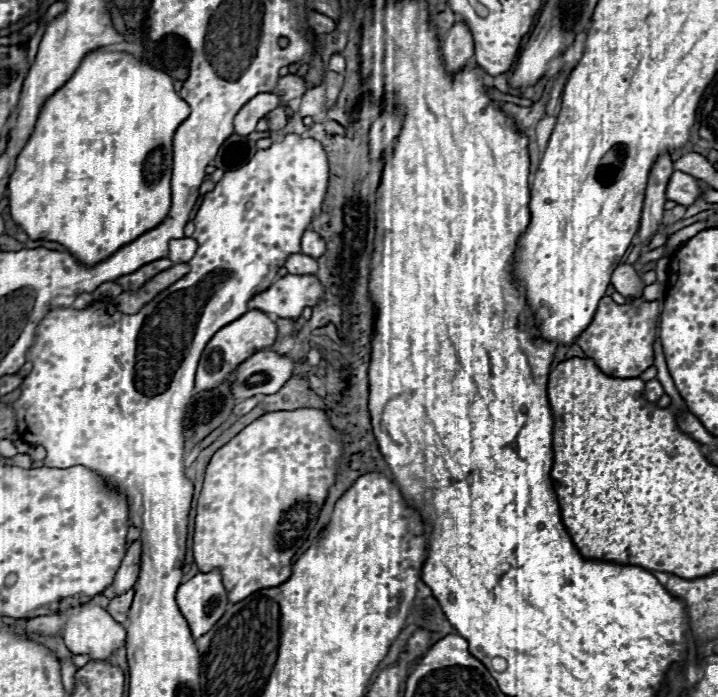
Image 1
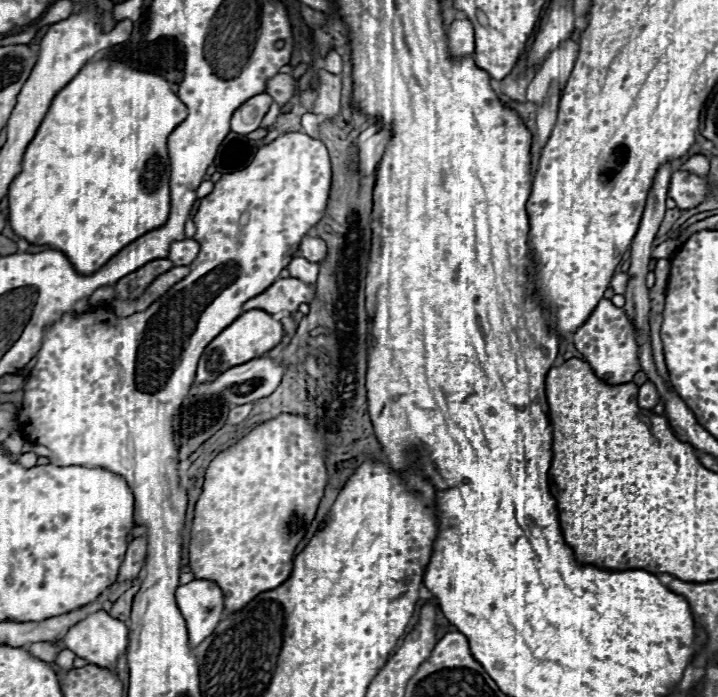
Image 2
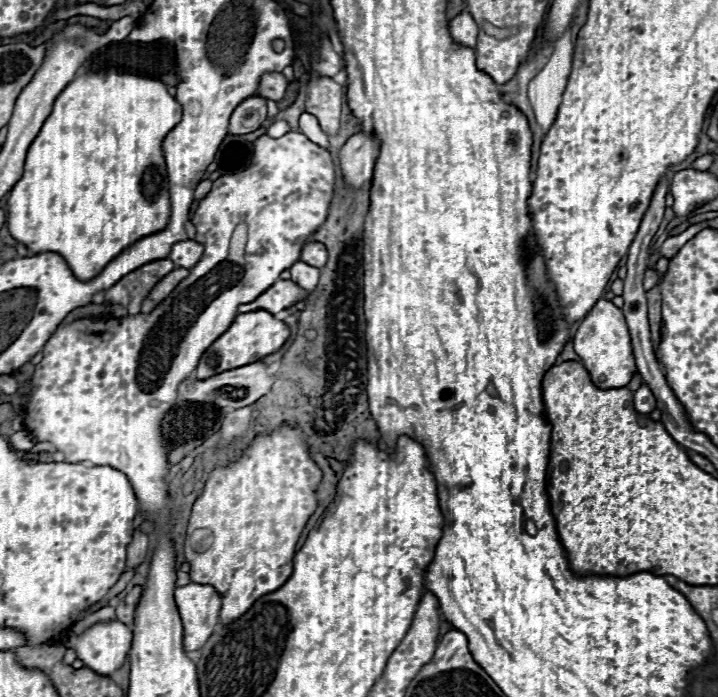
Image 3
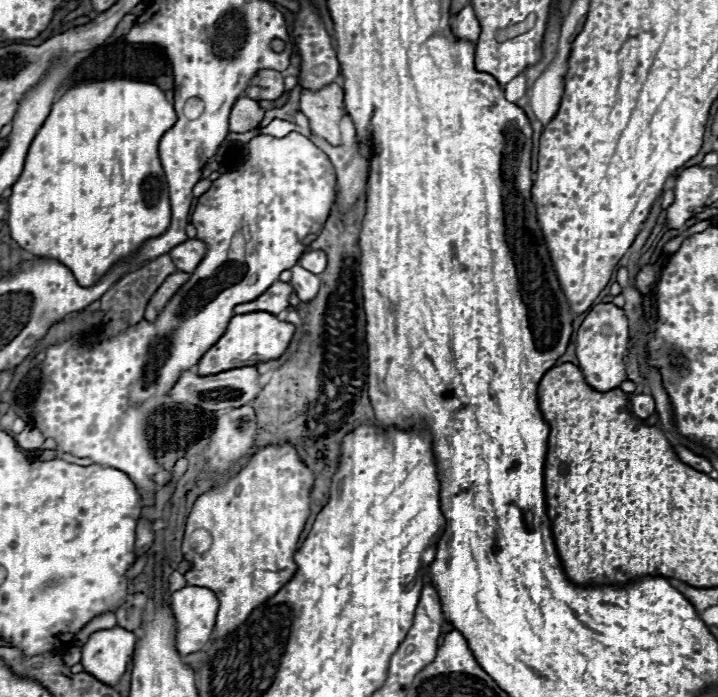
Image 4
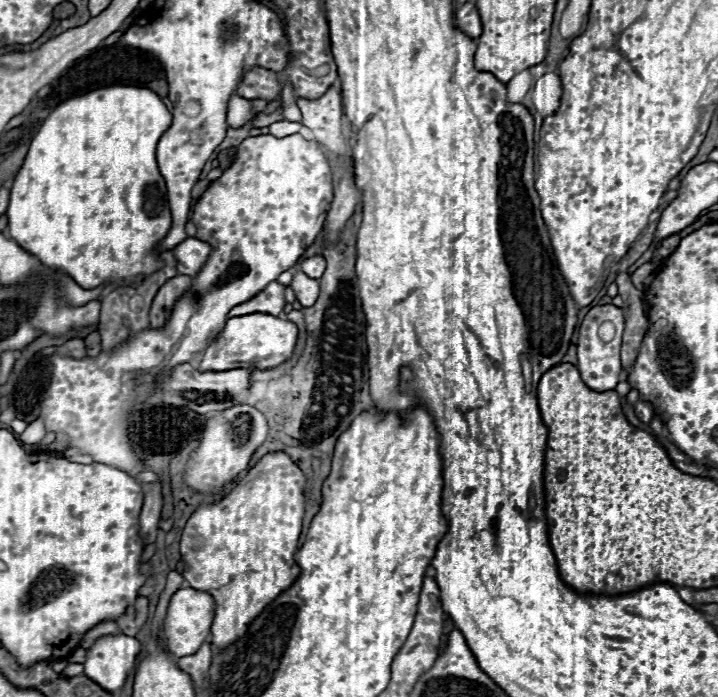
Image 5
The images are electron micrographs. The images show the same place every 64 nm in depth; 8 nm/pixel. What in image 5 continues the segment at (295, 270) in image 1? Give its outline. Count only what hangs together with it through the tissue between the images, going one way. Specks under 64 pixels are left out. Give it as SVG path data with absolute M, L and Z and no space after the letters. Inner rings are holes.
M296 272L294 274L294 280L292 280L292 290L296 294L296 300L304 306L304 308L310 308L316 300L318 300L318 294L320 294L320 288L318 288L318 282L308 278L304 272Z

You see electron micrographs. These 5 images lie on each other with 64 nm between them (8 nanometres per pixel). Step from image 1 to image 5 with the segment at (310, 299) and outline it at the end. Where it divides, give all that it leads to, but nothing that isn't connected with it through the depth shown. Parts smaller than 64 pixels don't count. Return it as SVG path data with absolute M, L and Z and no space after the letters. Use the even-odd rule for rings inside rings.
M278 282L268 284L262 292L258 292L252 300L238 304L232 308L232 312L228 312L228 316L244 316L244 314L254 314L254 312L262 312L262 314L272 314L278 316L284 308L286 300L284 300L284 286Z

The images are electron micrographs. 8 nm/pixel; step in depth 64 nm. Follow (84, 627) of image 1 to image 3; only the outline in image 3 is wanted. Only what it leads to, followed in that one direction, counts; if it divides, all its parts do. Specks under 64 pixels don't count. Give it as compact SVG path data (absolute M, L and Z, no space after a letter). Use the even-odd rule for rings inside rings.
M118 620L94 624L82 636L70 632L64 644L78 652L78 658L86 668L100 676L112 676L118 668L122 668L130 652L132 630Z

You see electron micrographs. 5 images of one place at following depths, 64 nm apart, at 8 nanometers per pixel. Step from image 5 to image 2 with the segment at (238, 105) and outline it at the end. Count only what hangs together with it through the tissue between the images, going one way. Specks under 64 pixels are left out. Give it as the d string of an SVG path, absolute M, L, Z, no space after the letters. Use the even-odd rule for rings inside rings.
M258 94L252 96L250 100L246 100L232 116L230 120L230 128L236 134L250 134L254 130L260 128L260 122L264 118L264 114L268 112L272 104L272 98L268 94Z

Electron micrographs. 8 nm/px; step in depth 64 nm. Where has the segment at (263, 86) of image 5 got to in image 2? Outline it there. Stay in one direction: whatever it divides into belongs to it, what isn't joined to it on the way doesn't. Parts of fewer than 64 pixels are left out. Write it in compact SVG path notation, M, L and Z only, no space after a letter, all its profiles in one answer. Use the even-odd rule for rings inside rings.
M276 74L272 80L266 82L266 92L274 98L274 102L282 106L292 98L294 86L296 86L296 80L290 74Z

